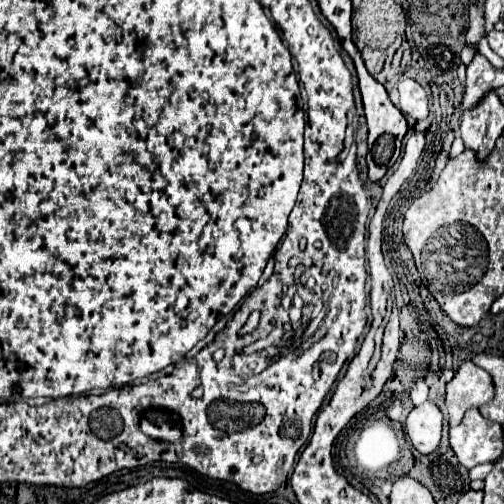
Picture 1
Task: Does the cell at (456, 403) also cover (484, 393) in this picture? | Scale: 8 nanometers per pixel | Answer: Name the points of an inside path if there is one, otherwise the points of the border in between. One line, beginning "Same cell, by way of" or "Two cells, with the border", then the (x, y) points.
Same cell, by way of (470, 398)

